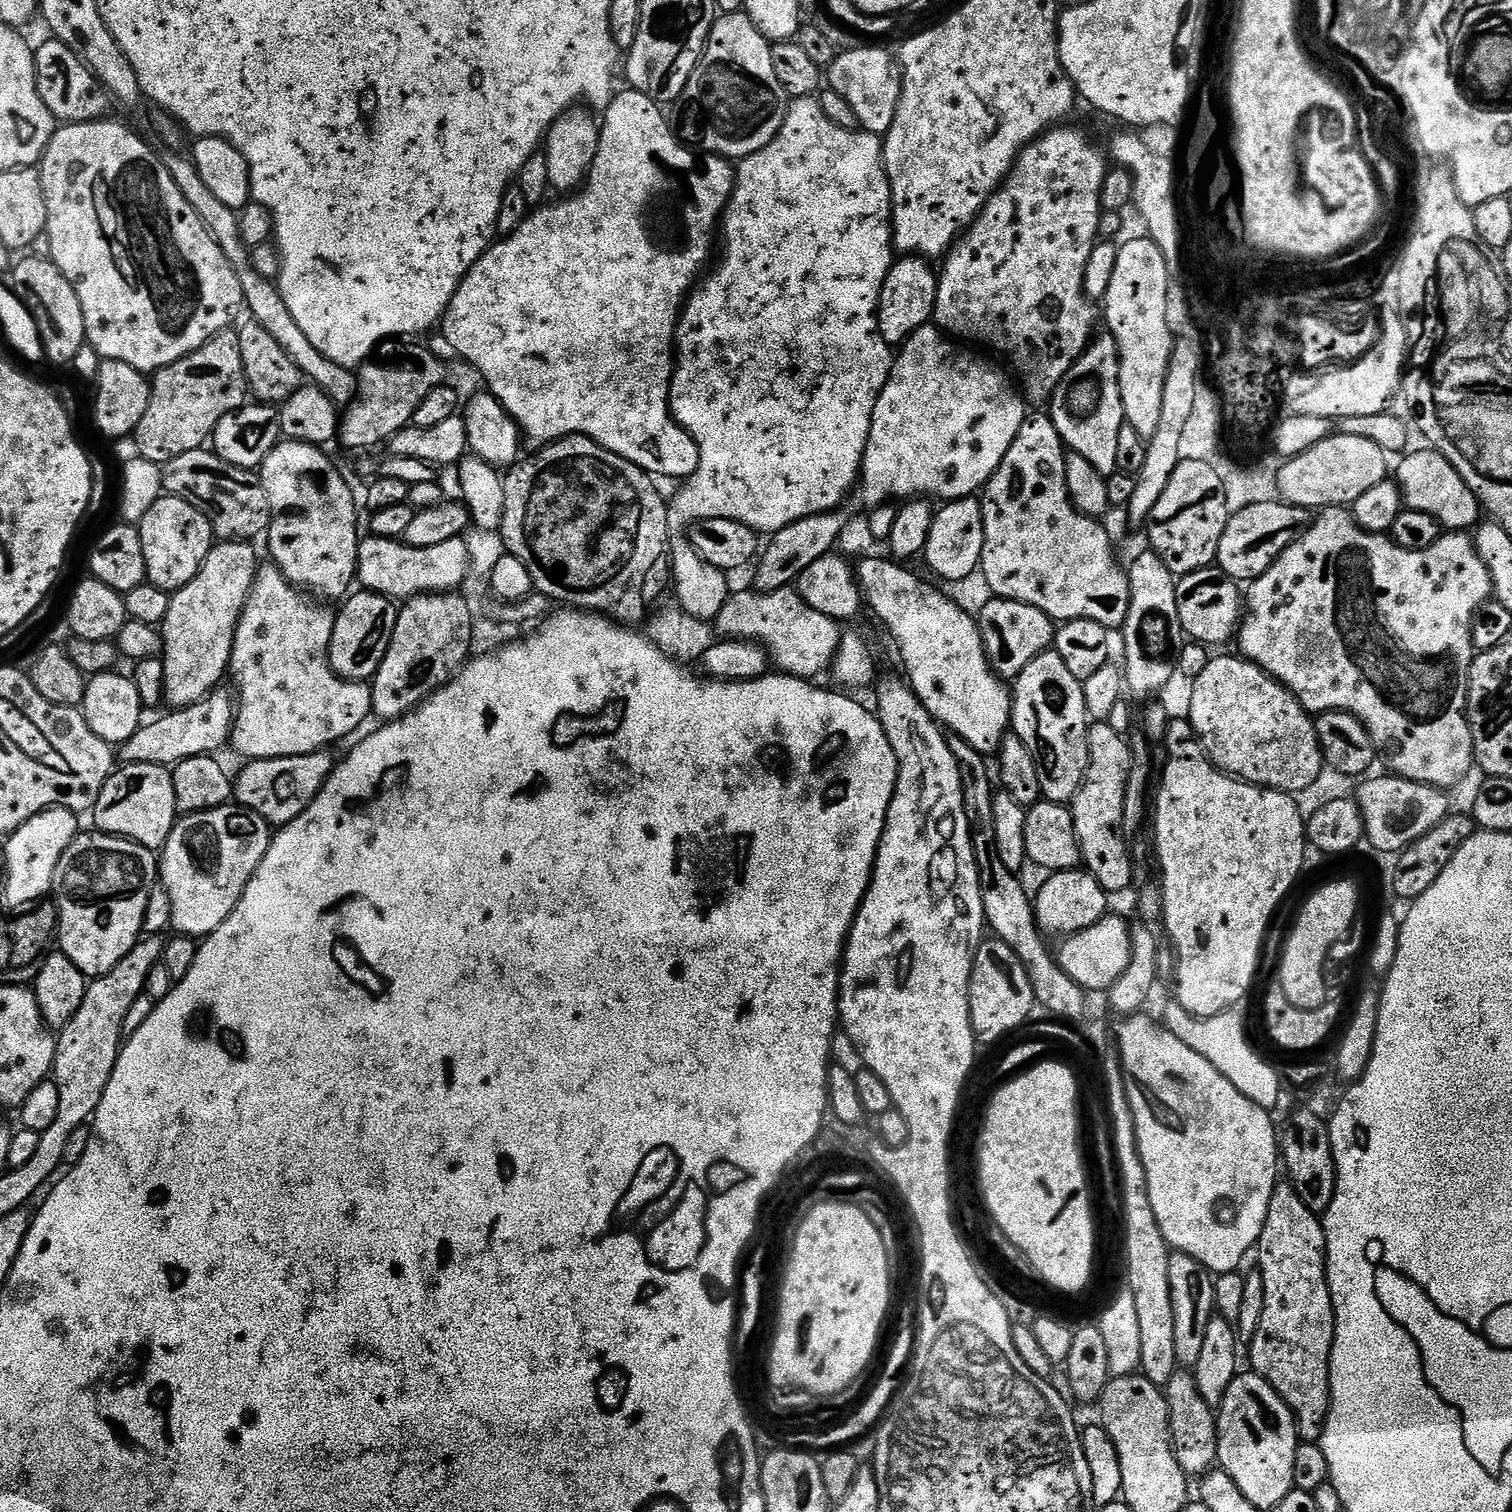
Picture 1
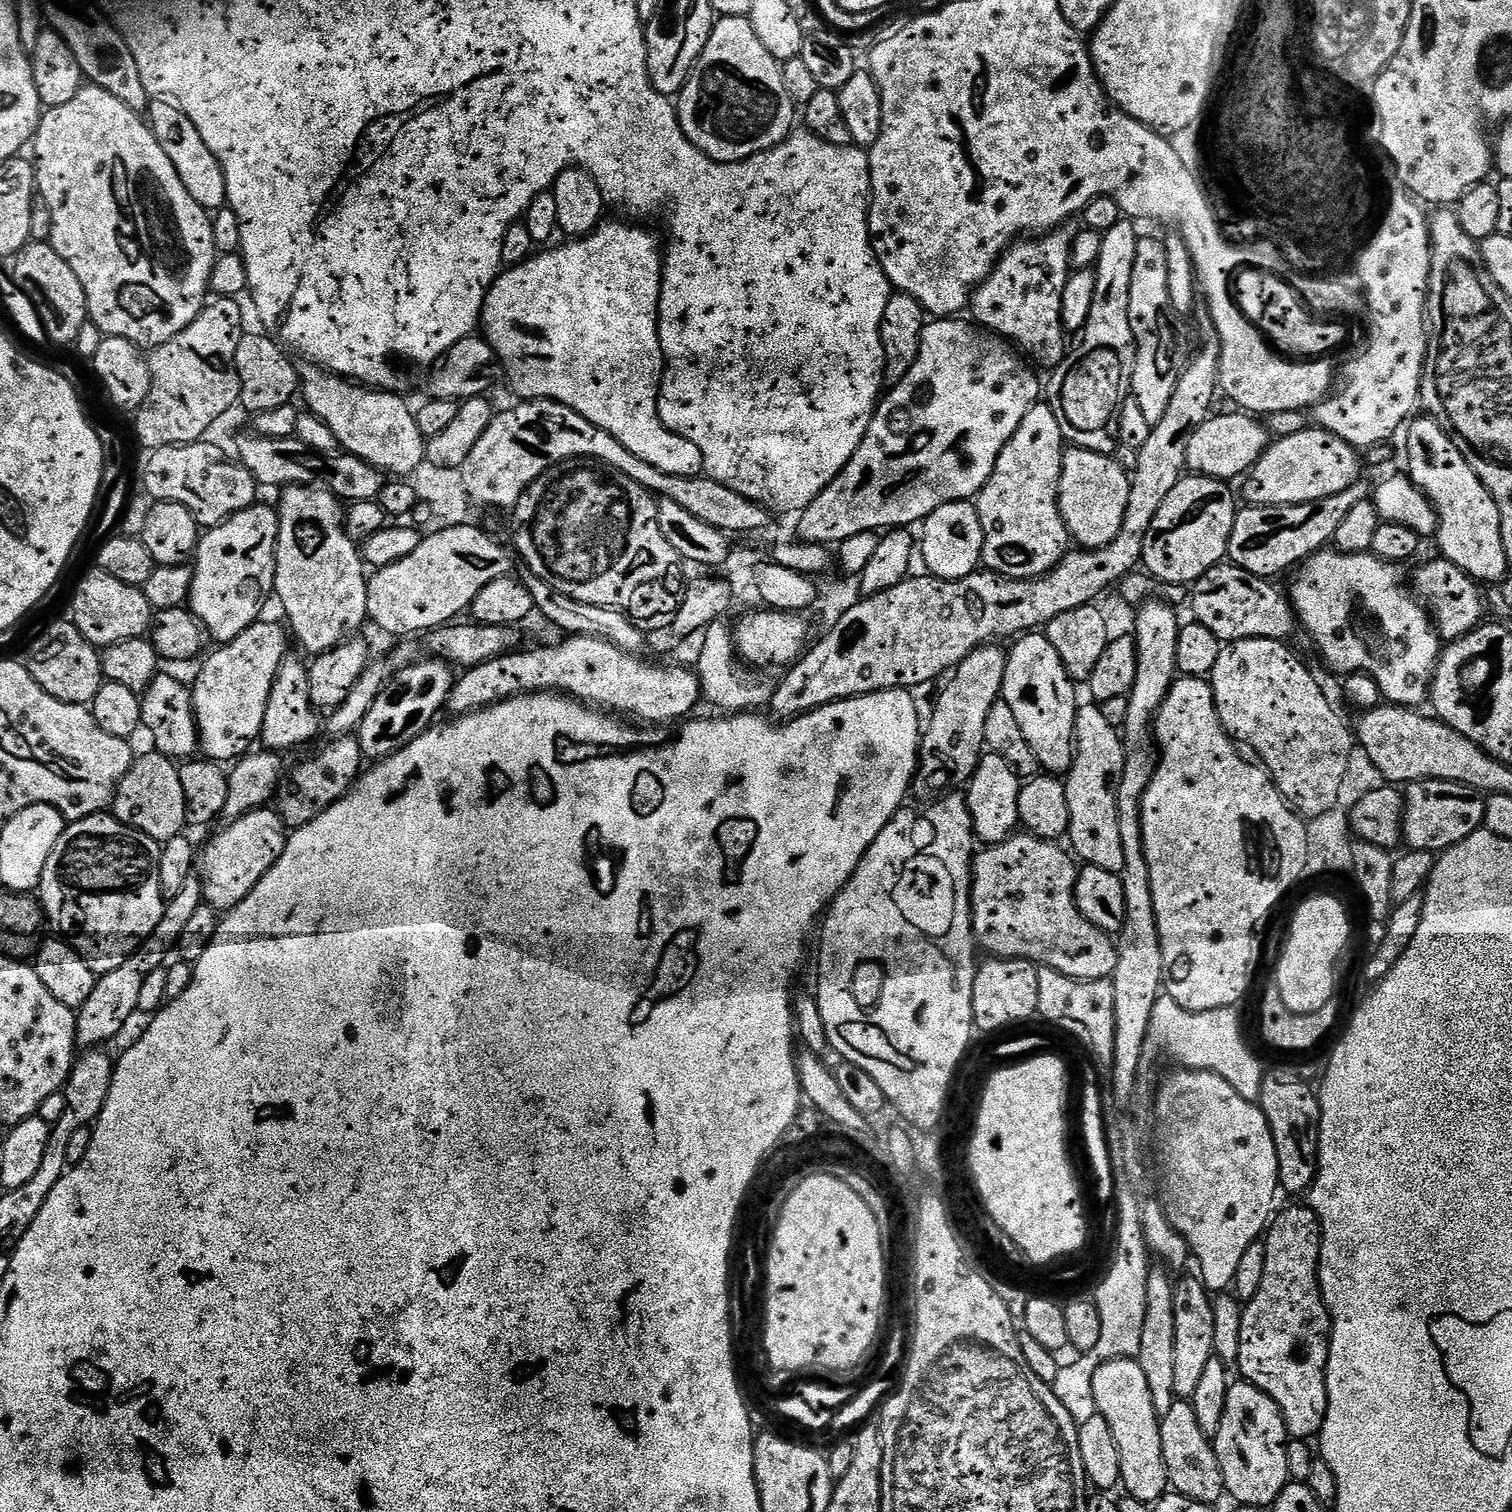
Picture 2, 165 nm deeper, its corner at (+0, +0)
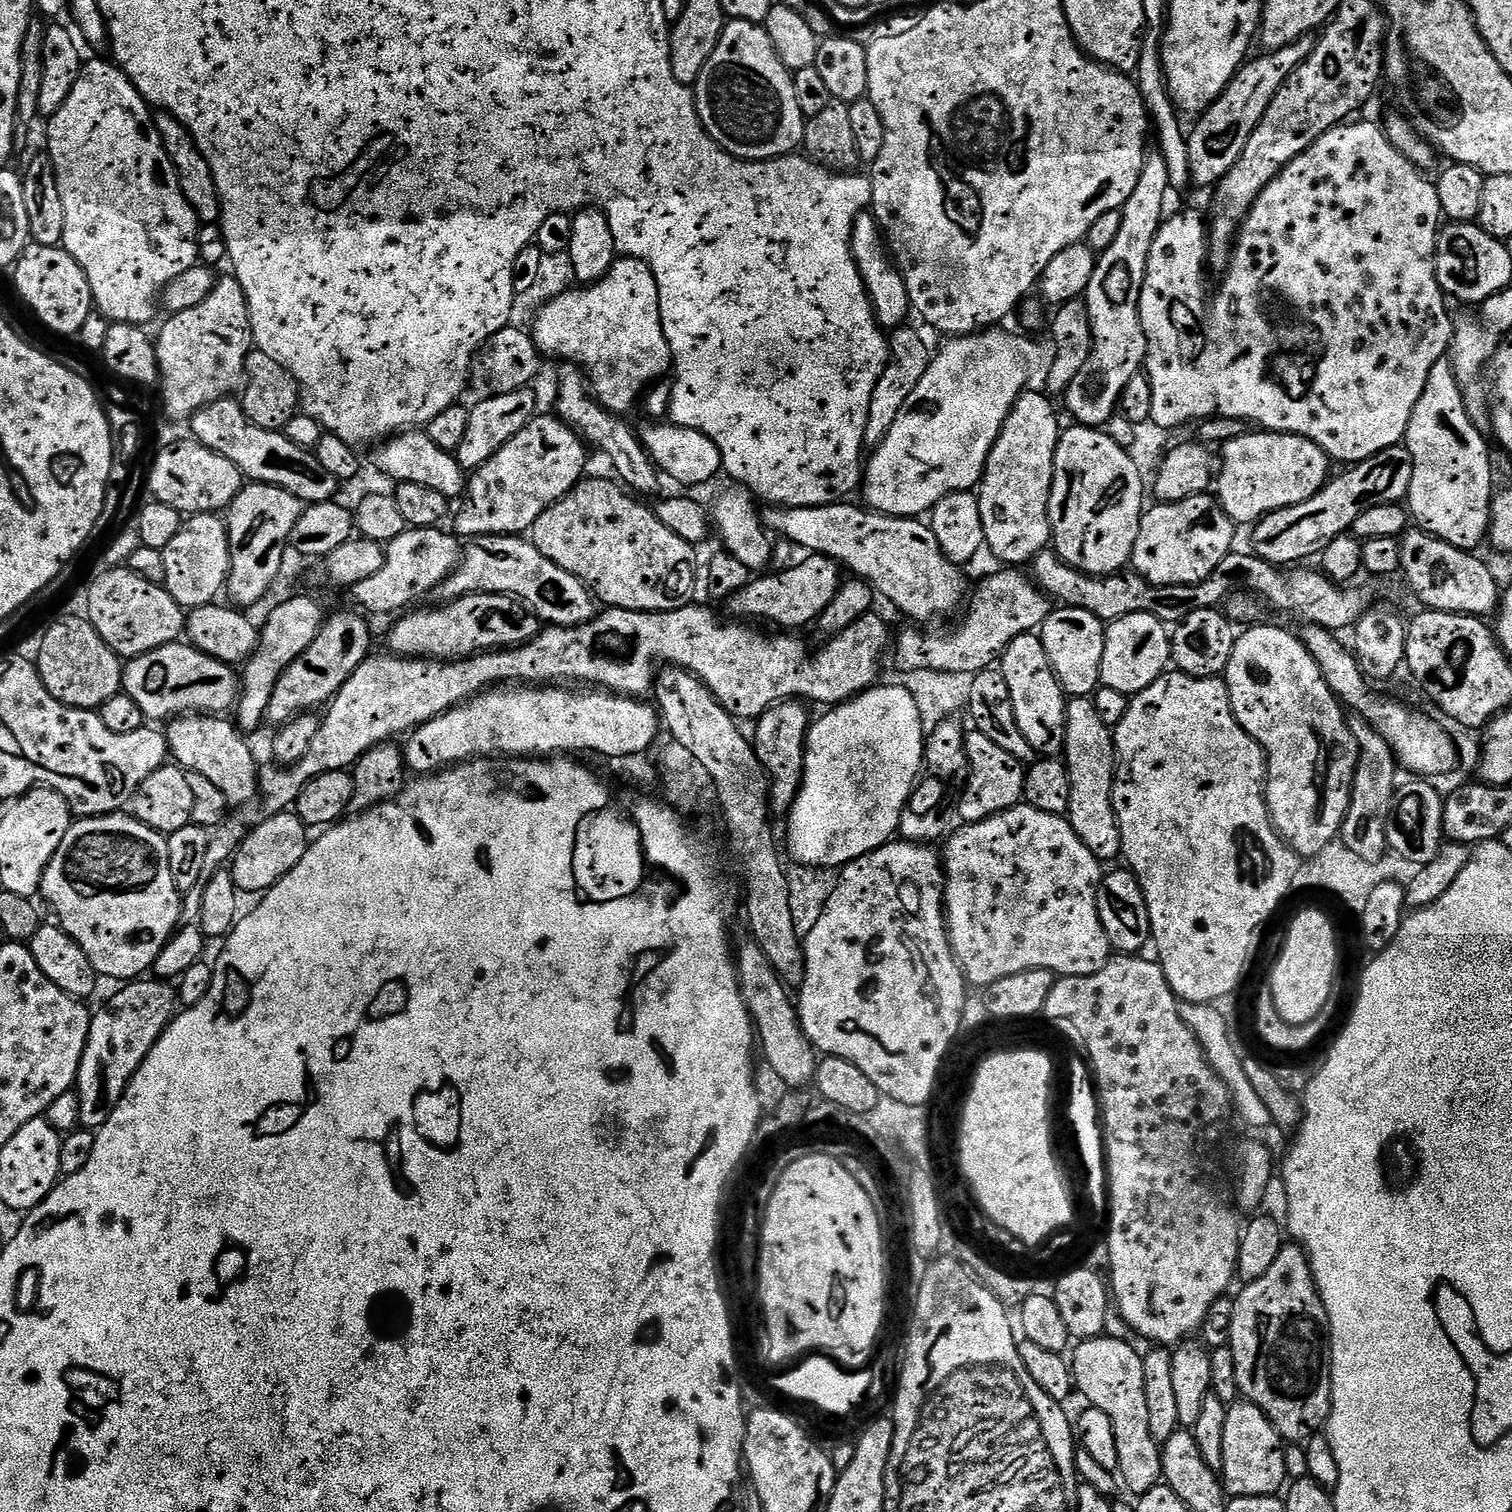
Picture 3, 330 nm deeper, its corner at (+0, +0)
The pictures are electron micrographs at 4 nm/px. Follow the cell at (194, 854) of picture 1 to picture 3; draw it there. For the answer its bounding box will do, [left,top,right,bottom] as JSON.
[230,811,310,894]

